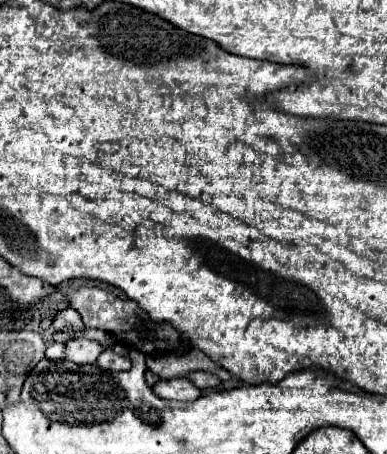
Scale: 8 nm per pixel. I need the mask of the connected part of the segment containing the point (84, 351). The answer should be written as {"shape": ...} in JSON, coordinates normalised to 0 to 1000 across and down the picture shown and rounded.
{"shape":[[[186,747],[171,756],[171,795],[202,800],[202,804],[222,804],[222,800],[243,800],[253,791],[253,782],[269,773],[269,764],[248,751],[227,751],[227,747]]]}

